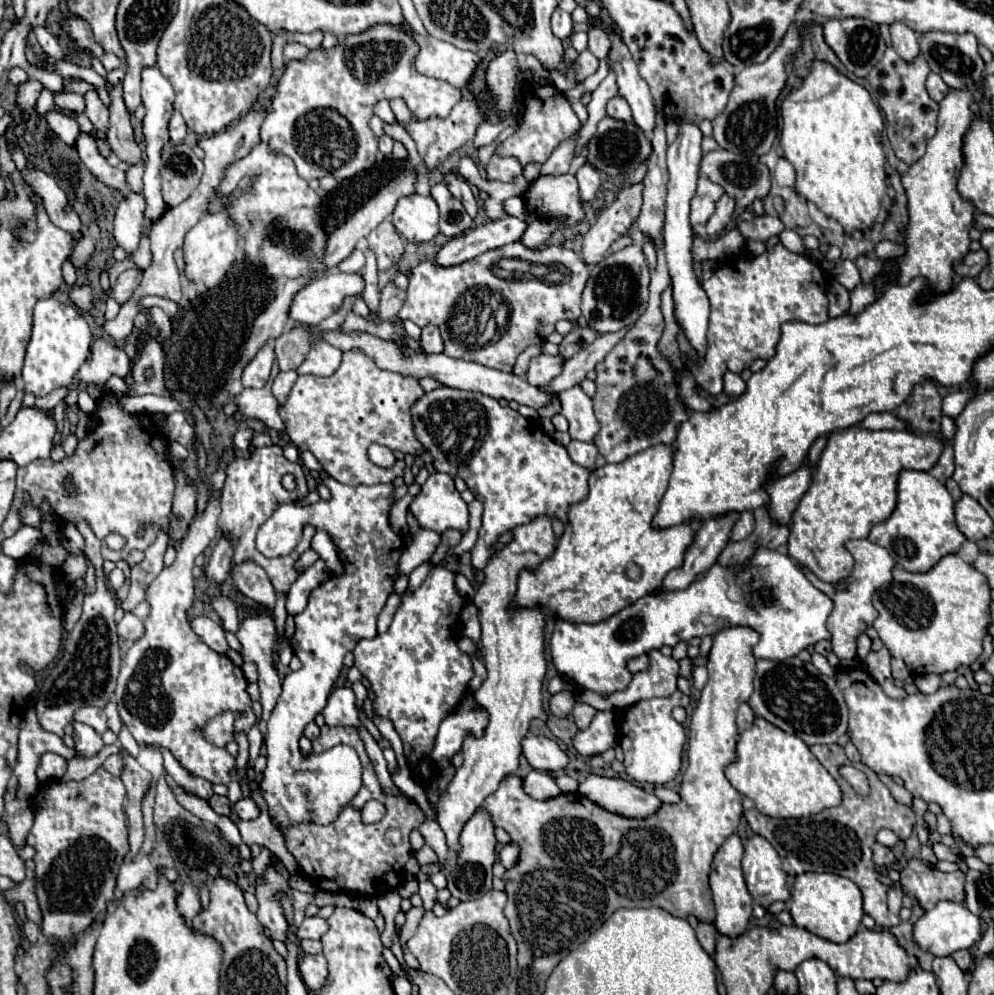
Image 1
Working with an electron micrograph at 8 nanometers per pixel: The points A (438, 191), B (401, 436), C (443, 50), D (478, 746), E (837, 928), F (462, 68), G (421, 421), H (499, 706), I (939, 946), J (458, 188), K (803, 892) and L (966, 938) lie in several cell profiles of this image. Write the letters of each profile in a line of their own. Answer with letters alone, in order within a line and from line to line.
A
B
C F
D H
E K
G
I L
J

